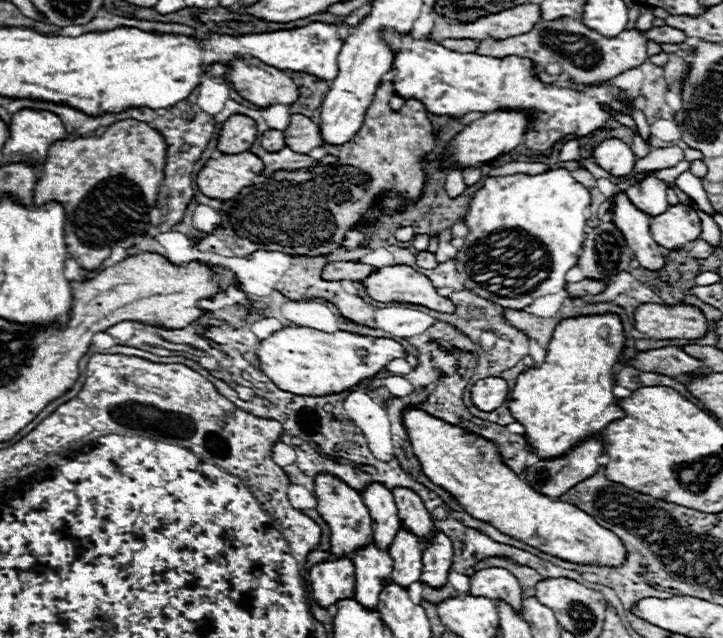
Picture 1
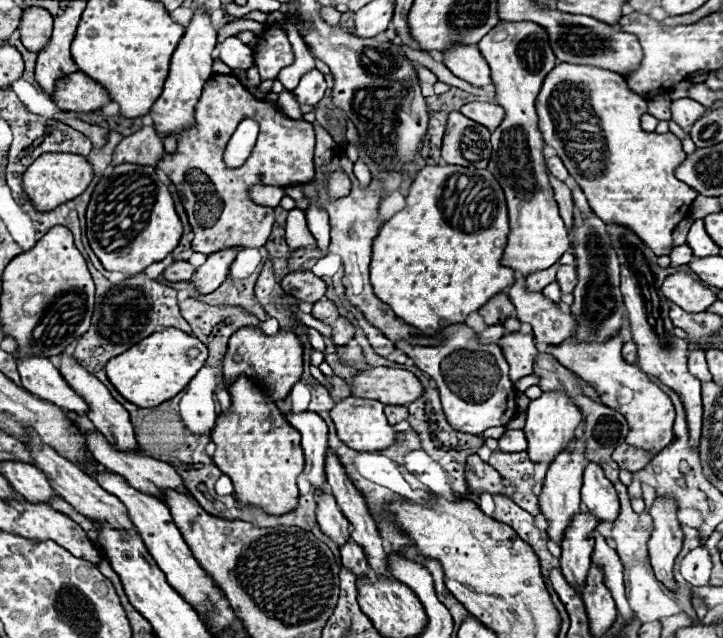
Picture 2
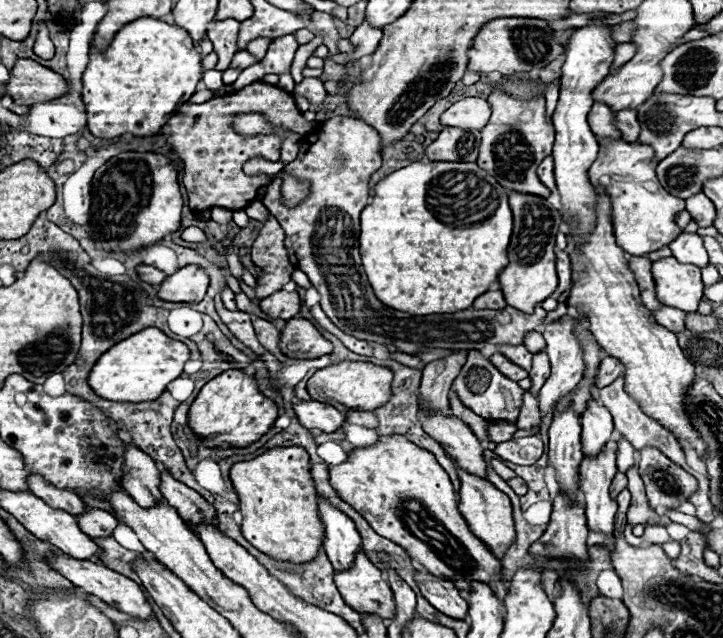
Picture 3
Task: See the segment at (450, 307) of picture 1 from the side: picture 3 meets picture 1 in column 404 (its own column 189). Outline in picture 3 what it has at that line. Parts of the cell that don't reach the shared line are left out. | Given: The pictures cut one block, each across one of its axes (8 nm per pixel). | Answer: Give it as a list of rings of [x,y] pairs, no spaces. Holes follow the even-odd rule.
[[[184,266],[172,276],[168,276],[160,288],[158,296],[166,302],[202,302],[208,288],[208,274],[198,266]]]

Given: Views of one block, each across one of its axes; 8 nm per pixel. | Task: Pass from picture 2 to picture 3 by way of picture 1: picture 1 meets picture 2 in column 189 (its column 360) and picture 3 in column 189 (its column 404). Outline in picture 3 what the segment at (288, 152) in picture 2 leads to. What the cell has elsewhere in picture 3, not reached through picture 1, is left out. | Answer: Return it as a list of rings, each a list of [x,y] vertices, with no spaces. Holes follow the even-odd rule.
[[[256,80],[234,94],[220,96],[204,104],[182,104],[176,110],[176,114],[170,118],[170,122],[162,126],[162,134],[166,136],[172,150],[184,162],[182,182],[188,190],[190,208],[194,212],[210,210],[214,206],[228,208],[228,210],[242,210],[256,198],[258,188],[270,182],[270,178],[266,178],[264,174],[246,176],[242,168],[244,162],[248,162],[250,158],[264,158],[264,160],[278,162],[282,138],[278,134],[244,136],[234,132],[232,128],[234,118],[236,114],[244,114],[244,112],[260,112],[264,114],[264,118],[274,122],[274,126],[294,130],[294,132],[312,130],[316,126],[316,122],[308,124],[302,118],[300,110],[294,104],[292,94],[280,90],[278,86],[266,84],[264,80]]]

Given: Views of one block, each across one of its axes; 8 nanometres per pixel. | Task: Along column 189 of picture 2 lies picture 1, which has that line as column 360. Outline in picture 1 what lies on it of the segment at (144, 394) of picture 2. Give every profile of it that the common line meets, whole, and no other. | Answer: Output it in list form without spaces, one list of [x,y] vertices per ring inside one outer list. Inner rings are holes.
[[[286,326],[260,342],[258,358],[264,374],[280,390],[298,396],[328,396],[348,392],[362,380],[378,376],[390,360],[406,358],[406,350],[390,338],[372,338],[346,330],[322,332],[308,326]]]

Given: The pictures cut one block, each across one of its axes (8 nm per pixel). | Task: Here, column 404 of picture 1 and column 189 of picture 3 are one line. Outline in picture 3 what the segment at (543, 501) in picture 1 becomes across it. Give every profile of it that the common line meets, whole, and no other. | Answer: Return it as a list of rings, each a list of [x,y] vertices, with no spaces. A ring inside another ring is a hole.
[[[226,370],[200,390],[190,406],[188,418],[190,430],[194,430],[198,438],[214,440],[218,446],[226,444],[226,448],[246,448],[258,442],[272,428],[278,418],[278,408],[258,390],[252,376],[242,370]]]

